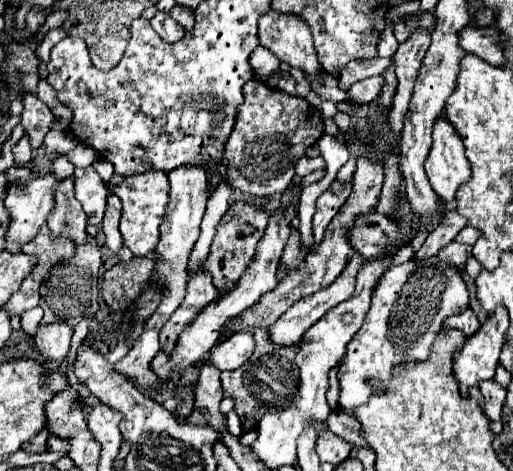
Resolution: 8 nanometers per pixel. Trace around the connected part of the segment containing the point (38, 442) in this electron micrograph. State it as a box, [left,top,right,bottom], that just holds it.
[22,428,50,452]

